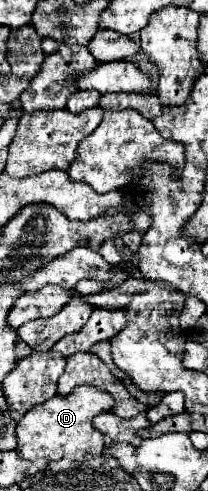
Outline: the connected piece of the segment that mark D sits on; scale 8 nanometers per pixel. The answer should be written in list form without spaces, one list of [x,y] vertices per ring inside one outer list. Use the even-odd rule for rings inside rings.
[[[77,386],[73,394],[69,396],[53,396],[47,402],[41,402],[33,406],[17,424],[17,452],[25,460],[79,460],[85,462],[89,458],[101,456],[109,438],[101,434],[97,428],[93,428],[93,418],[103,412],[111,412],[113,408],[113,396],[105,390],[99,390],[95,386]]]

